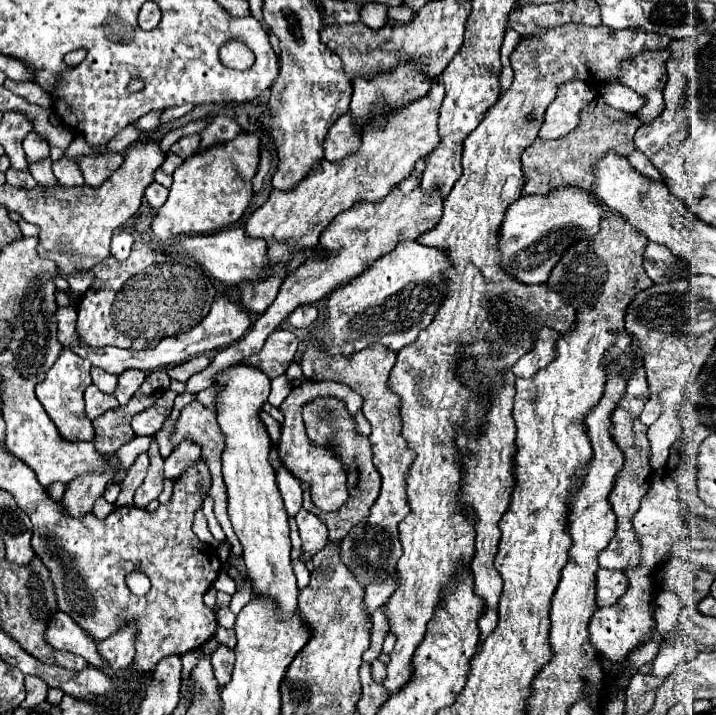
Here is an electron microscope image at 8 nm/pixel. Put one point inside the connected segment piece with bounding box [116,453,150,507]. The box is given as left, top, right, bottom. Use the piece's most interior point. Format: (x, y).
(137, 473)

